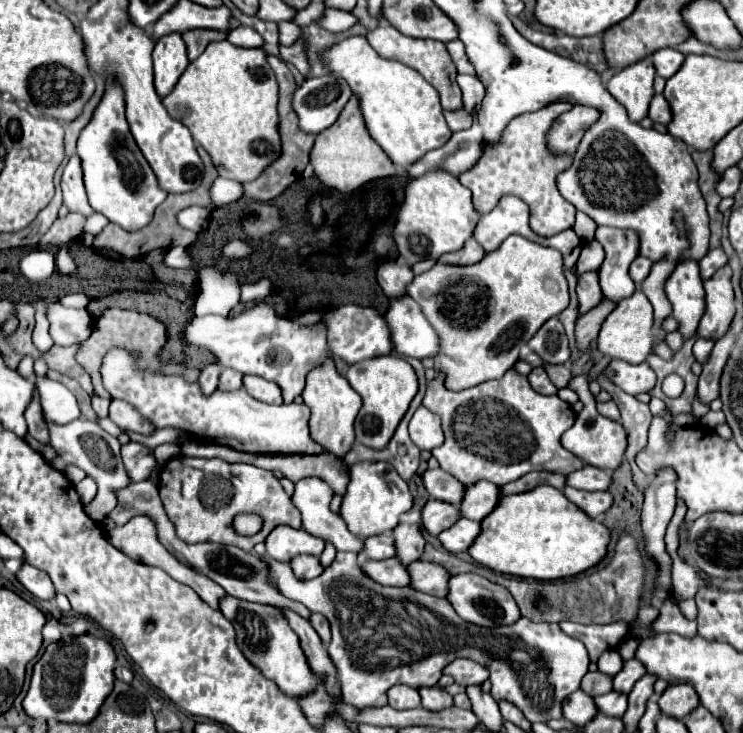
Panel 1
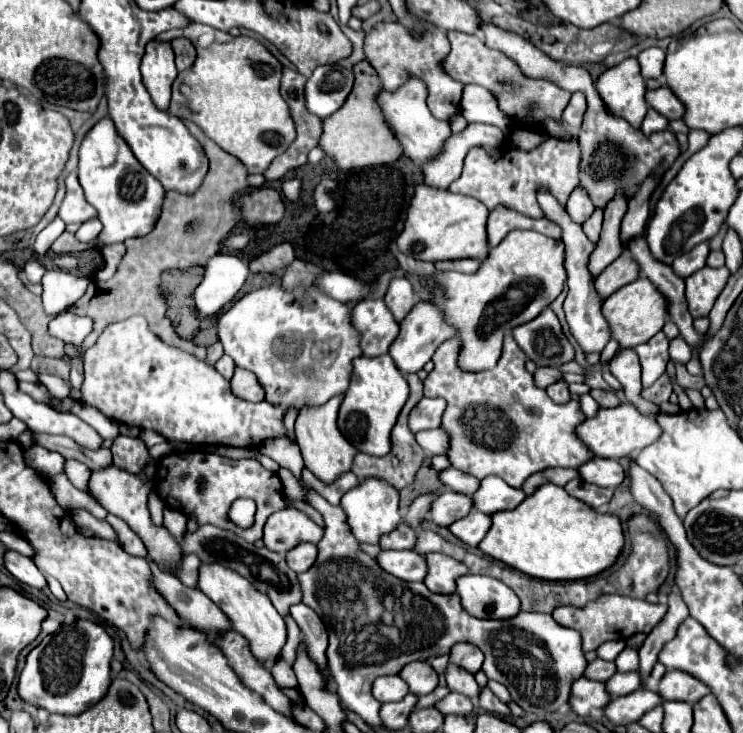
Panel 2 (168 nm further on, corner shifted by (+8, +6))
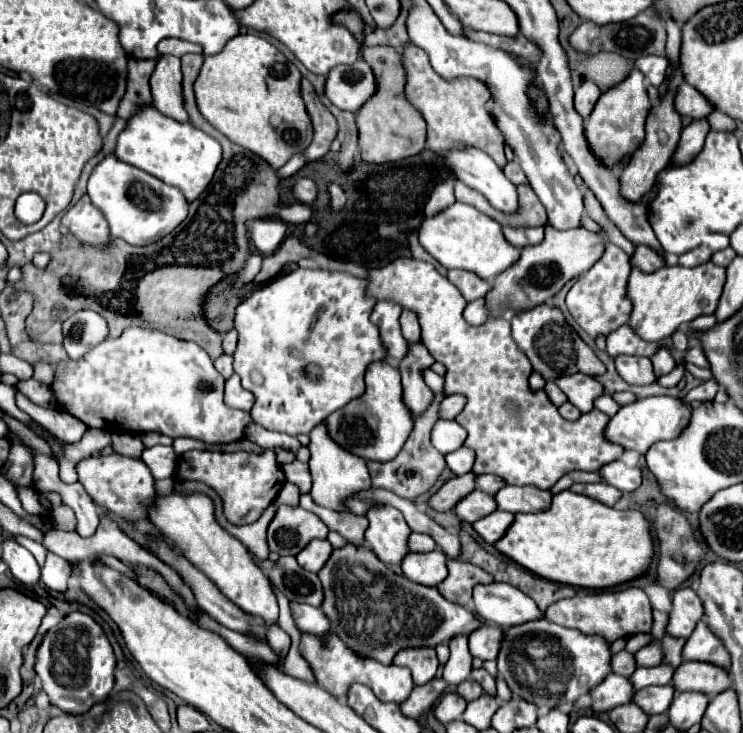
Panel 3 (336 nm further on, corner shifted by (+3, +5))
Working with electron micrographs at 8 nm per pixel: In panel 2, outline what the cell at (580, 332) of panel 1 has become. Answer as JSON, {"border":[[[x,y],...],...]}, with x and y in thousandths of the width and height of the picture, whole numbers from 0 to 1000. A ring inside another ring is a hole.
{"border":[[[836,347],[825,360],[820,360],[820,366],[814,366],[814,371],[809,371],[809,377],[803,377],[803,398],[812,407],[820,407],[822,398],[833,396],[836,390],[852,385],[860,379],[860,360],[857,355],[852,355],[847,347]]]}

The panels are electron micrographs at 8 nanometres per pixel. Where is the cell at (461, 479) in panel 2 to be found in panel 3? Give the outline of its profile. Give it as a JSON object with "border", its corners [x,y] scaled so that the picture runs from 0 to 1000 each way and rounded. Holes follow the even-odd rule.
{"border":[[[643,648],[641,653],[641,667],[657,673],[657,675],[665,675],[670,673],[670,667],[676,667],[676,656],[670,656],[670,651],[659,651],[659,648]]]}

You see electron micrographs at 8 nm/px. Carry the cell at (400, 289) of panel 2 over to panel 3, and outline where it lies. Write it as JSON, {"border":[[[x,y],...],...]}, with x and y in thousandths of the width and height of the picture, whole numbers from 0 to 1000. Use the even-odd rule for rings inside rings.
{"border":[[[541,422],[538,430],[538,443],[541,443],[541,457],[549,468],[565,465],[565,441],[563,441],[563,430],[552,422]]]}

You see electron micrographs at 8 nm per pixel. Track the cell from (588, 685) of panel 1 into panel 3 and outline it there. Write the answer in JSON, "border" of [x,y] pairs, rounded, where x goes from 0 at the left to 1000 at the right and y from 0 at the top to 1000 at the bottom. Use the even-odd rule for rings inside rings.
{"border":[[[834,888],[829,894],[824,894],[824,915],[829,921],[837,921],[837,924],[848,924],[848,918],[853,918],[856,907],[853,907],[853,896],[851,891],[843,891],[843,888]]]}

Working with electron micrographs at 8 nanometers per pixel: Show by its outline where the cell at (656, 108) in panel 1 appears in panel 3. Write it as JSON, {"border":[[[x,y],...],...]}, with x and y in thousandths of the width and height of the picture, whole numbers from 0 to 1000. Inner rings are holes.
{"border":[[[918,113],[910,127],[907,127],[907,146],[915,157],[931,160],[931,162],[945,162],[958,151],[958,143],[931,121],[931,116]]]}

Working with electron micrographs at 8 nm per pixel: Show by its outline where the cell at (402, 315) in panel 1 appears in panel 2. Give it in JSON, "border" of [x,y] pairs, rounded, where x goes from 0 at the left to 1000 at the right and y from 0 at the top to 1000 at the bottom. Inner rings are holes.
{"border":[[[564,412],[564,415],[550,426],[550,431],[540,439],[540,453],[537,453],[534,464],[529,467],[529,472],[526,472],[526,477],[524,477],[524,486],[532,491],[532,497],[534,497],[534,502],[537,502],[540,510],[564,508],[564,505],[580,491],[580,486],[583,486],[583,480],[588,477],[588,472],[591,472],[596,464],[612,458],[612,453],[615,453],[615,447],[610,447],[610,445],[599,437],[599,428],[596,428],[588,417]]]}

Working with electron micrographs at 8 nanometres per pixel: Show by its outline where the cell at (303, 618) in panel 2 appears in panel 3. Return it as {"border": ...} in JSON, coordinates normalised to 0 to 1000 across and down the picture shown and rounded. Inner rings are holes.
{"border":[[[390,823],[390,831],[393,831],[396,850],[398,850],[398,855],[406,866],[415,864],[415,866],[423,866],[428,872],[439,869],[444,850],[428,828],[417,828],[417,825],[409,825],[409,823]]]}

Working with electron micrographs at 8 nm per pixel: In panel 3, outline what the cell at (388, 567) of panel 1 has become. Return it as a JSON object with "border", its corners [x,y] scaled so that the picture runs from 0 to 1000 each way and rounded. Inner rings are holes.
{"border":[[[590,746],[576,754],[546,754],[538,776],[552,793],[587,801],[600,787],[600,757]]]}

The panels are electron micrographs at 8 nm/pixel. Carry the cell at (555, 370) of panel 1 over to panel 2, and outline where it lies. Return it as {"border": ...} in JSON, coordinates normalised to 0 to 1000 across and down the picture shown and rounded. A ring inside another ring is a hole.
{"border":[[[760,518],[739,527],[739,529],[736,529],[736,538],[739,538],[739,543],[742,543],[747,551],[760,551],[760,548],[769,546],[769,538],[766,538],[766,532],[763,532],[763,521],[760,521]]]}

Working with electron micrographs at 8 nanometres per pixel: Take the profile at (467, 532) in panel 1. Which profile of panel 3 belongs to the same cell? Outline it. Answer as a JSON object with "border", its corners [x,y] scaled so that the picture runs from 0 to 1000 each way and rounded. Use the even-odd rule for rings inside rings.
{"border":[[[665,697],[657,705],[649,705],[646,711],[641,711],[635,719],[641,722],[641,727],[654,738],[654,741],[668,741],[681,722],[686,719],[692,703],[681,700],[681,697]]]}

